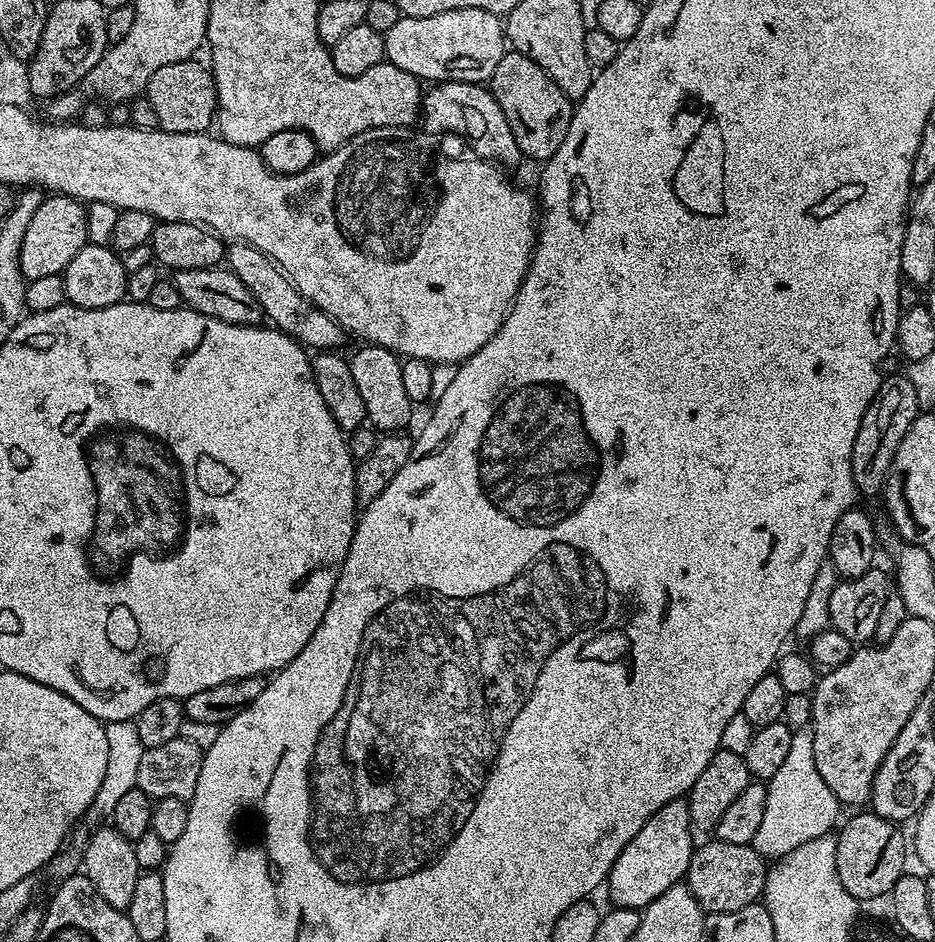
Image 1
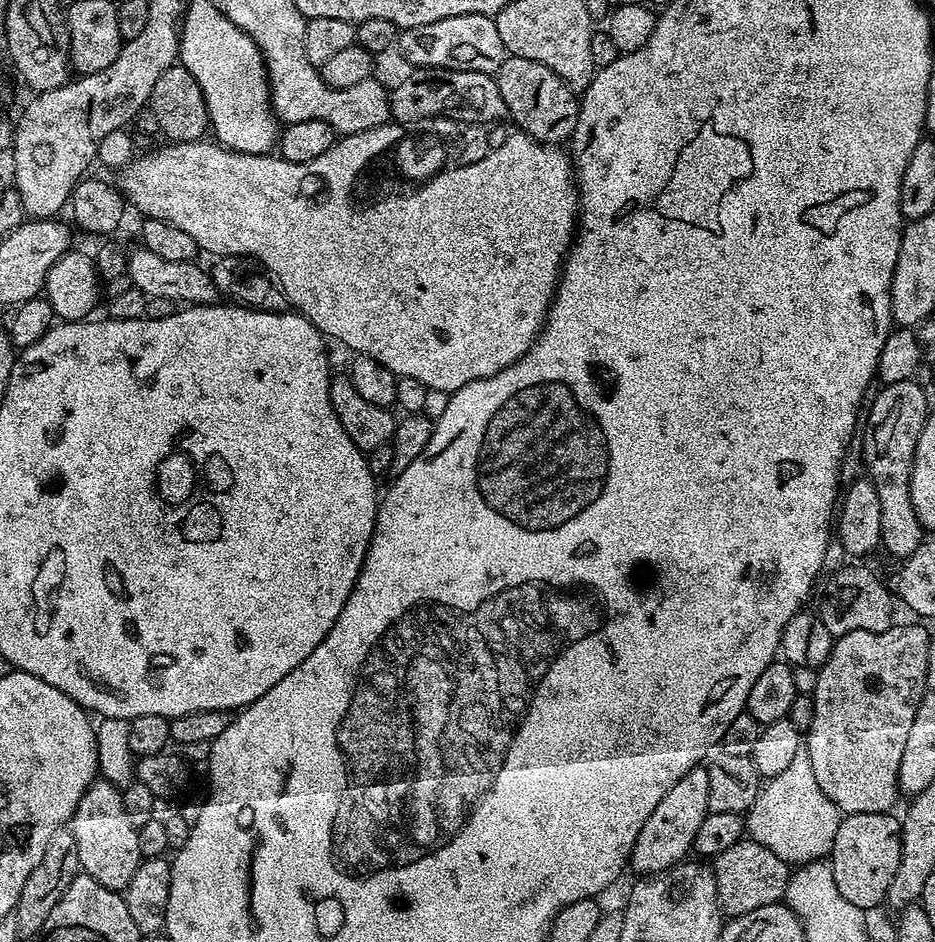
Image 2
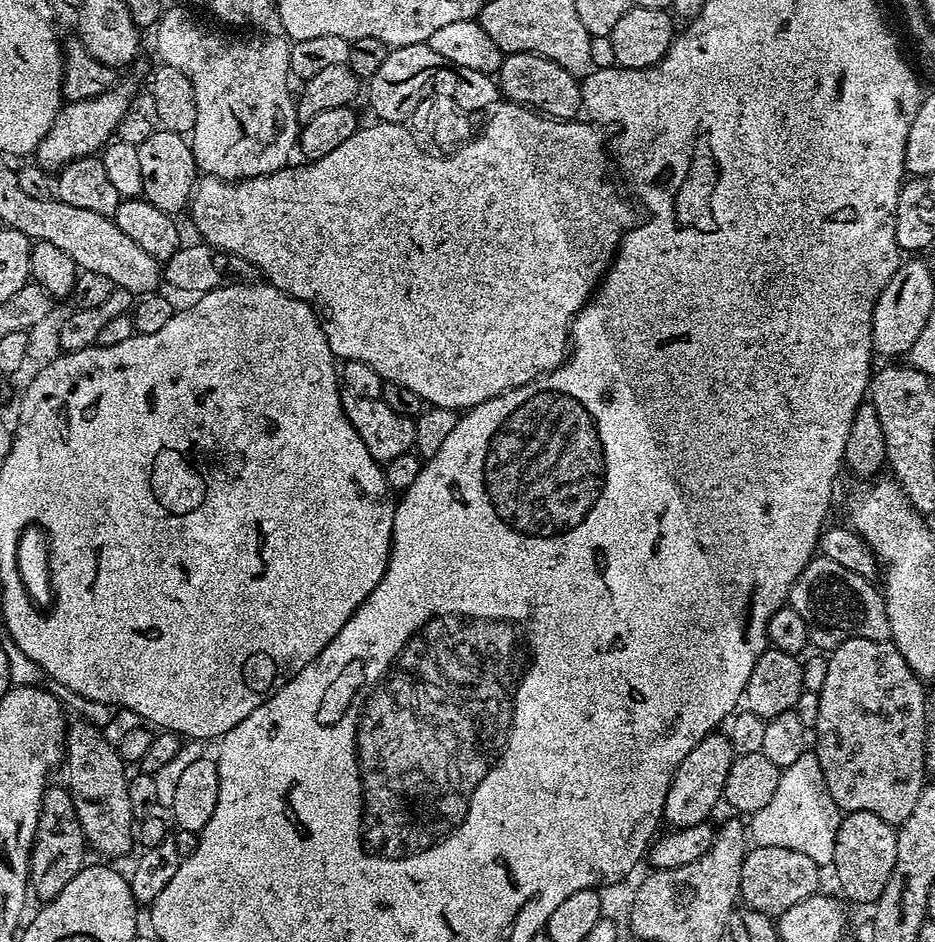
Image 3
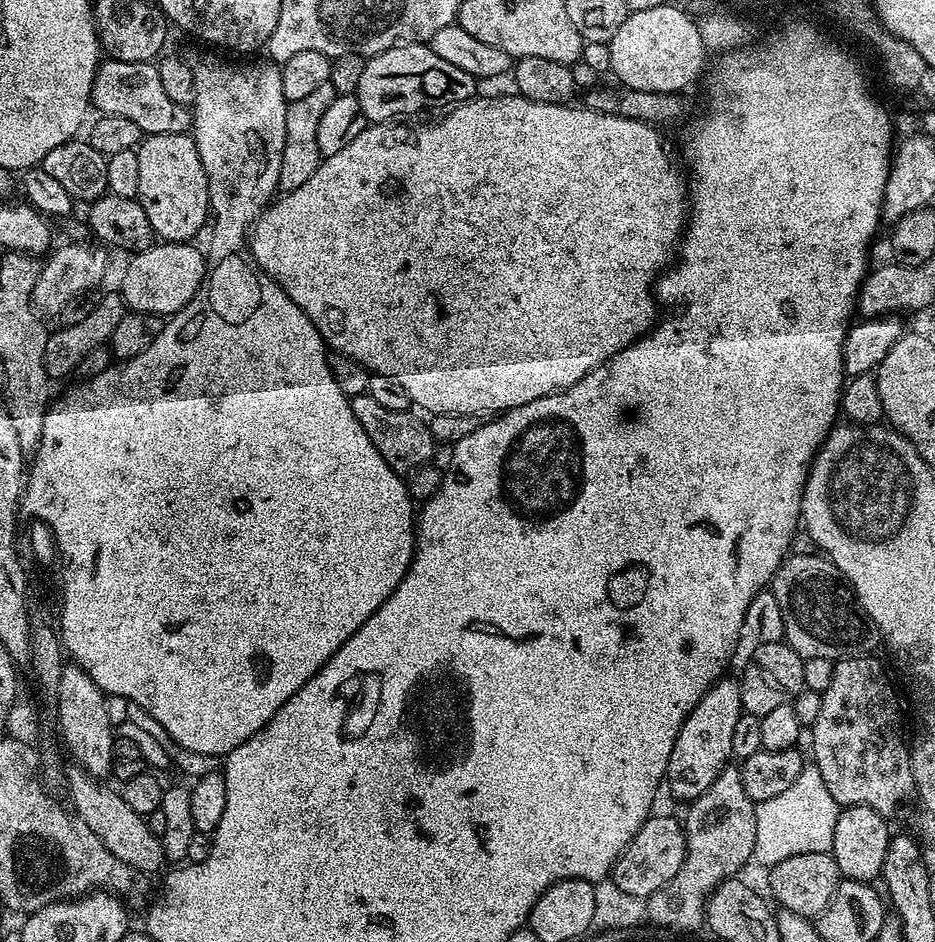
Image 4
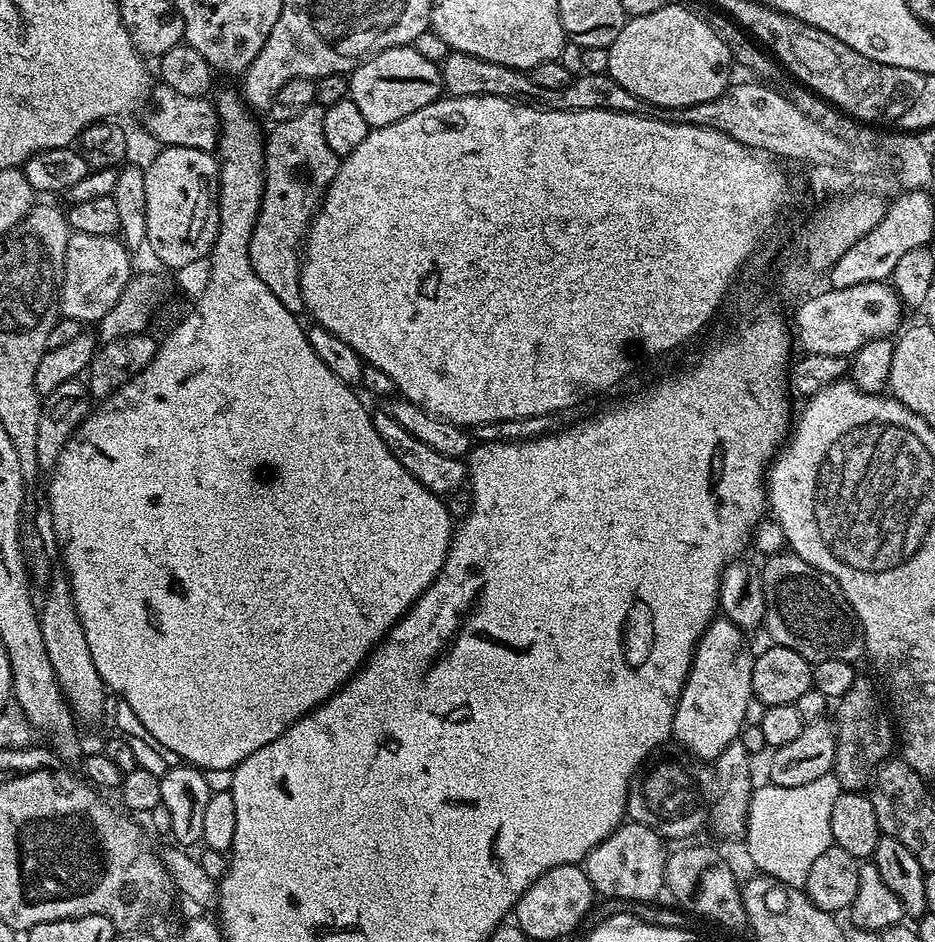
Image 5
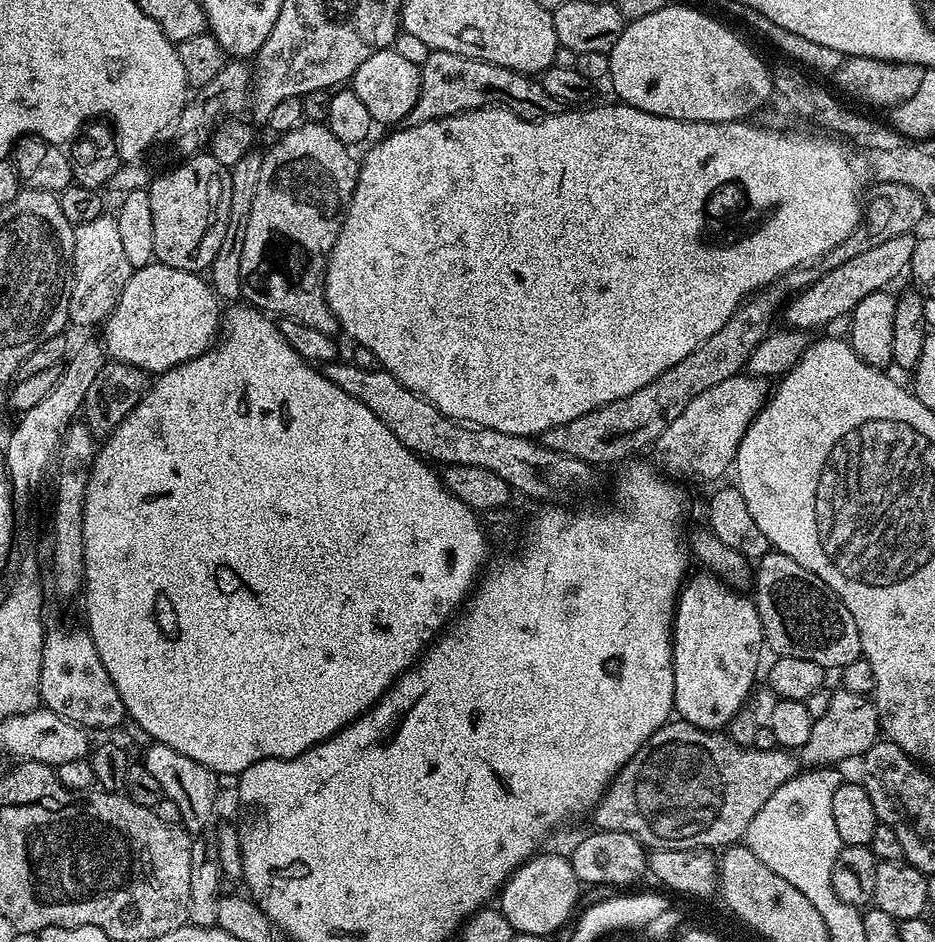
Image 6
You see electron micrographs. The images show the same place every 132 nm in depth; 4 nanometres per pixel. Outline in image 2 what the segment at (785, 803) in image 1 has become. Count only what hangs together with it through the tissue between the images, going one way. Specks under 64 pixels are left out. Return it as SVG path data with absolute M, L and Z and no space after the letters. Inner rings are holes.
M801 746L788 769L761 787L754 806L746 814L746 832L766 850L774 850L789 866L799 866L823 860L831 853L841 819L840 809L822 794L822 786L814 778L807 747Z

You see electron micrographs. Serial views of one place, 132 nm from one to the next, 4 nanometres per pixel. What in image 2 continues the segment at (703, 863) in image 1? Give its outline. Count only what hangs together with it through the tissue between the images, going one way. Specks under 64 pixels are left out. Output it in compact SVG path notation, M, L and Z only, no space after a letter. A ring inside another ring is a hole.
M751 838L739 840L730 850L714 857L714 871L721 909L729 917L750 914L760 906L779 904L785 899L788 890L790 866L774 850L766 850Z

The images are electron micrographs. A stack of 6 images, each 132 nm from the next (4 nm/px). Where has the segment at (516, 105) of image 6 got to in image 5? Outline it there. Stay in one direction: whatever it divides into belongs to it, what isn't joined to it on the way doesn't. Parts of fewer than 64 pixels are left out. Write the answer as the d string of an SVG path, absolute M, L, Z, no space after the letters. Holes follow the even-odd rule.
M449 51L439 61L444 92L449 96L493 96L506 98L519 104L528 104L532 108L545 108L559 112L577 112L578 110L610 110L611 112L639 113L642 101L634 98L630 90L618 86L614 78L607 74L590 74L584 72L577 75L570 86L562 86L562 90L545 90L532 81L527 71L511 68L498 62L486 62L486 58L474 58L474 54L462 54Z

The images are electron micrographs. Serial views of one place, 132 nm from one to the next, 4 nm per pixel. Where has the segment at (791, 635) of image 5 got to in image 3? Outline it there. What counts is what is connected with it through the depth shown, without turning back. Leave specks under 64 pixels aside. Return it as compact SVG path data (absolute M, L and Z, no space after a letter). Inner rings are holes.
M821 555L804 567L792 583L787 603L798 610L802 622L806 622L813 649L833 650L847 639L886 640L891 637L892 627L881 589L872 583L869 577L854 574L854 570L846 570L846 566L838 566L838 562L830 562L830 558Z

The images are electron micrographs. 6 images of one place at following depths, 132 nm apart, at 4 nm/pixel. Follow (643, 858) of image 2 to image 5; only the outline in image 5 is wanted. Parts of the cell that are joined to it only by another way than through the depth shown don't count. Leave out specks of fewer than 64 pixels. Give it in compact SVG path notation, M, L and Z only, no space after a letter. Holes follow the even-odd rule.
M723 618L713 619L702 638L696 644L692 653L692 665L680 695L680 701L674 714L672 723L672 736L680 744L685 744L687 751L697 760L714 762L730 742L738 739L746 725L748 716L748 703L753 703L752 694L752 662L754 651L748 645L745 629L734 626L734 622Z

